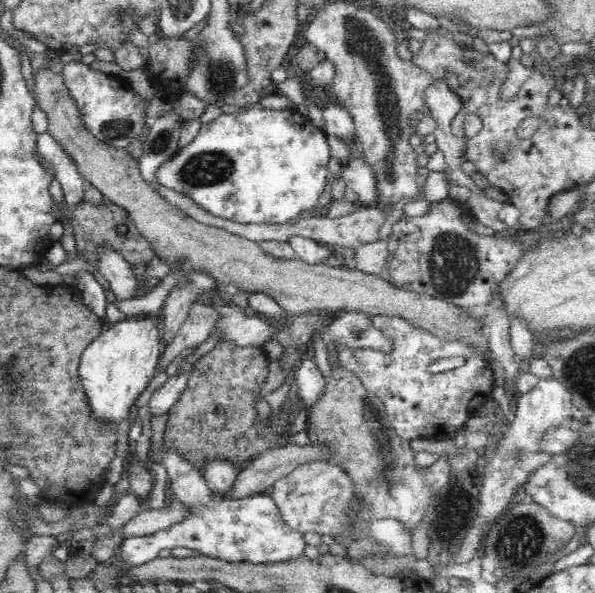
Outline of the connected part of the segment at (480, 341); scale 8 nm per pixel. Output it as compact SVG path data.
M45 66L34 75L34 79L37 105L48 117L47 133L78 166L77 170L85 183L96 187L106 202L127 211L137 232L149 241L159 260L167 264L167 275L181 274L177 285L186 280L189 272L203 272L233 290L266 293L285 311L285 319L275 327L277 332L286 330L292 324L293 317L305 312L347 310L403 317L415 328L421 327L445 341L473 345L484 357L489 353L489 335L481 332L481 322L463 314L465 309L462 307L427 294L407 291L379 275L348 268L344 264L332 267L328 264L305 263L297 257L279 259L263 251L260 242L195 221L183 210L174 208L145 182L138 161L131 153L100 142L85 128L58 68Z

